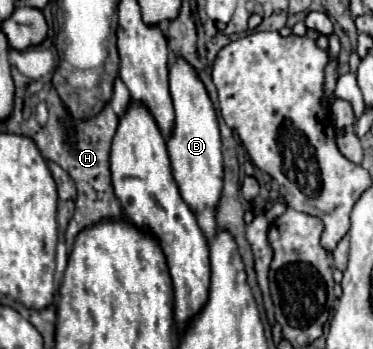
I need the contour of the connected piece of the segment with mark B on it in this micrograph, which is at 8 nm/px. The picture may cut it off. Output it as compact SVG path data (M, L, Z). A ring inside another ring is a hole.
M178 58L170 68L170 96L176 112L176 128L174 134L166 140L166 144L180 196L192 212L200 212L206 206L216 208L216 204L220 202L220 188L224 176L218 120L214 106L206 94L206 88L196 76L196 70L182 58Z

